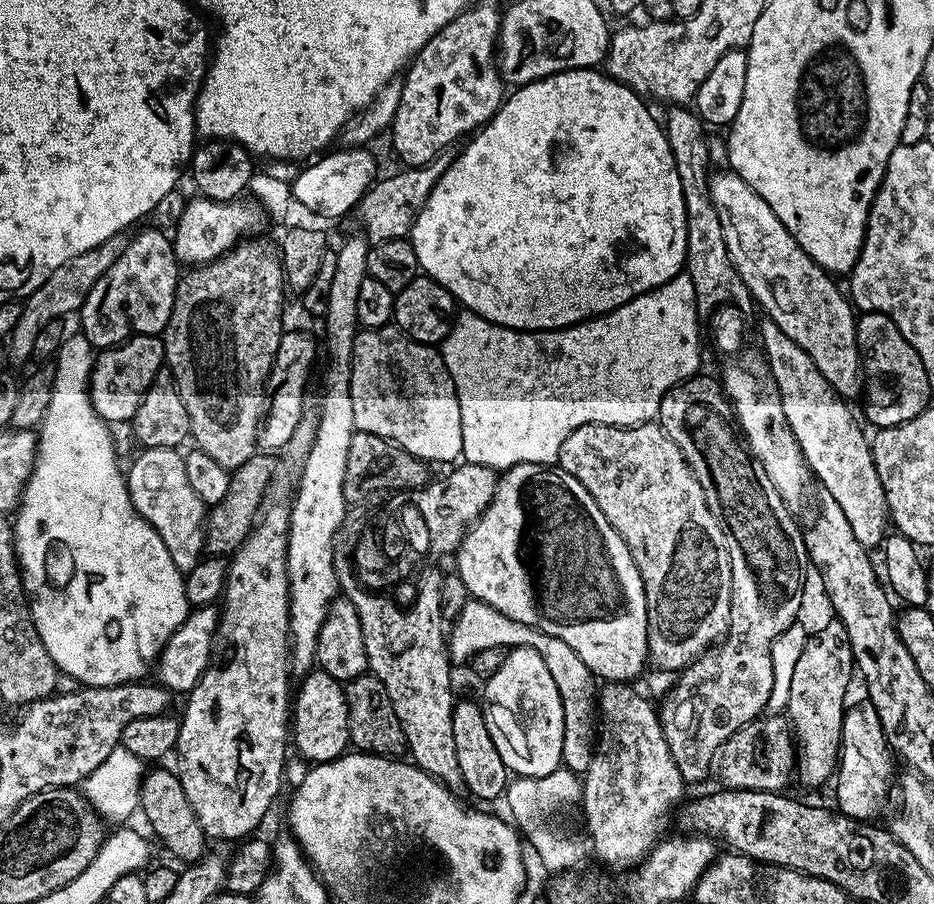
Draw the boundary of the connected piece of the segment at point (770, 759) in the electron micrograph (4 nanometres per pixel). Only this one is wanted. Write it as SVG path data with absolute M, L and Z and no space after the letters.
M783 715L757 718L742 726L722 745L714 768L728 790L778 792L787 789L788 776L793 775L796 757L794 733Z

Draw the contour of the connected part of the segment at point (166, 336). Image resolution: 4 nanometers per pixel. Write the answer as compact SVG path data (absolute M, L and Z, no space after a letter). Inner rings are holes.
M248 238L243 242L236 245L236 247L231 248L231 250L224 256L219 256L217 260L211 260L208 264L201 264L199 266L193 267L191 270L185 271L181 275L180 283L176 286L176 297L174 298L174 306L172 307L172 313L170 314L170 322L165 326L162 339L164 341L164 364L172 372L172 377L176 383L176 389L178 394L182 394L182 402L186 402L186 414L190 414L190 436L194 441L196 439L195 447L201 452L210 454L210 458L214 458L214 462L218 462L218 466L222 466L226 469L234 469L238 466L242 466L242 462L246 462L250 457L257 455L258 449L256 447L256 430L260 427L262 423L262 413L264 410L264 405L266 403L264 398L264 386L268 383L268 375L272 369L272 363L274 358L278 354L278 342L280 341L282 335L282 327L280 328L280 307L284 304L284 296L286 297L286 285L284 282L284 267L280 264L280 254L275 243L267 244L264 240L256 240L260 238Z

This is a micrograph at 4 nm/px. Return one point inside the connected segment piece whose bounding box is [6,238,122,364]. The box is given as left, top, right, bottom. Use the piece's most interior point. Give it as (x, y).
(65, 289)

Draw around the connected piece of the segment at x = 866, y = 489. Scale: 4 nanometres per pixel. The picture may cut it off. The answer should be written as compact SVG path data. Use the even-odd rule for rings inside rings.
M764 318L761 321L763 359L780 391L782 414L786 414L786 422L802 450L804 463L808 465L809 473L820 479L819 487L838 502L842 514L846 514L846 522L850 522L850 530L854 530L854 538L858 538L864 548L875 549L875 544L879 545L885 539L884 527L887 529L890 521L886 494L872 461L869 437L864 437L863 430L856 425L851 410L844 405L847 403L836 395L830 382L822 378L822 370L814 366L810 354L806 354L794 338L782 334L772 320Z

